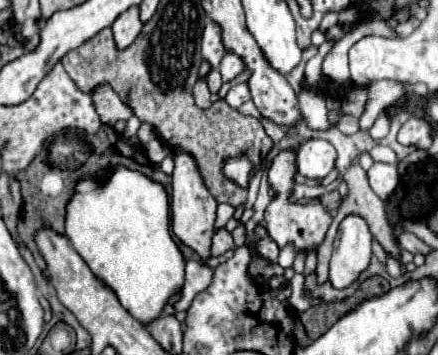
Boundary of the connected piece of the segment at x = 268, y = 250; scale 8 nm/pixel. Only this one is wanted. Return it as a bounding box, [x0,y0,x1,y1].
[257,237,279,261]

